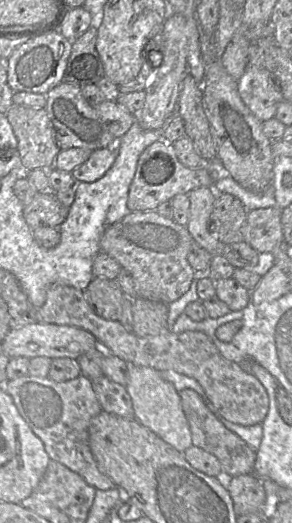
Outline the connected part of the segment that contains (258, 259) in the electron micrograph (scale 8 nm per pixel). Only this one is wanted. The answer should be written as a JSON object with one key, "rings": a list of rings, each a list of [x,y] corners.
{"rings":[[[246,242],[220,243],[219,254],[235,268],[243,268],[260,276],[265,275],[275,265],[272,254],[259,253]]]}

